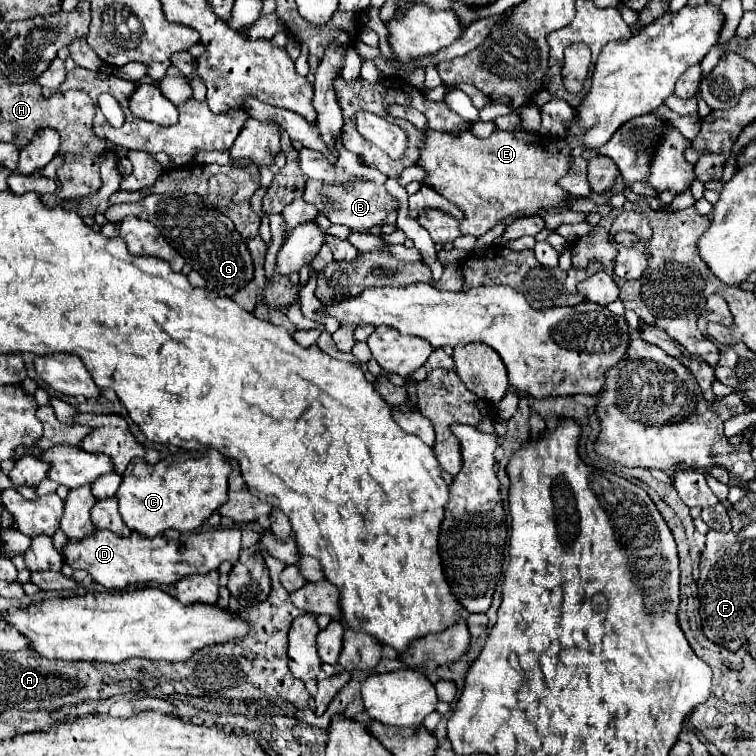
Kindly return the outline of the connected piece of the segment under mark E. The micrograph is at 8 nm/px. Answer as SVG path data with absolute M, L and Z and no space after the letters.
M405 107L405 119L425 133L415 163L427 173L423 183L463 211L465 217L459 221L459 229L465 235L481 237L509 215L535 215L539 209L551 211L571 199L557 185L571 167L571 145L565 139L549 139L529 131L493 131L487 139L465 131L453 137L447 131L429 129L427 119L417 109L409 113L409 107Z

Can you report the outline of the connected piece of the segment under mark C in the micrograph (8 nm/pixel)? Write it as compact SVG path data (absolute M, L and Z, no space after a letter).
M177 451L157 465L135 459L117 491L119 513L125 525L143 537L155 537L165 529L193 531L227 501L229 473L231 467L219 451Z

